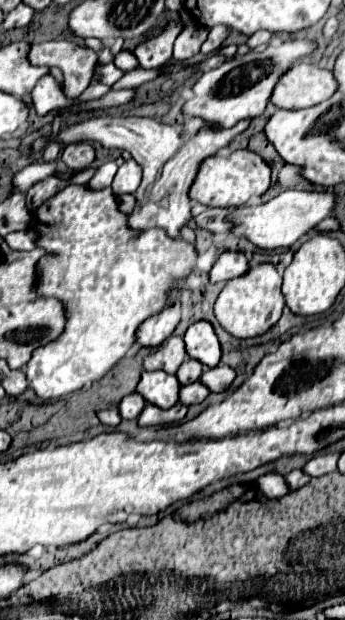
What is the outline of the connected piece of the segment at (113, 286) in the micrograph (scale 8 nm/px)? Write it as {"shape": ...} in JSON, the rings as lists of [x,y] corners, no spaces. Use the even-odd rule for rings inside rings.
{"shape":[[[69,185],[69,187],[65,187],[63,191],[59,191],[55,197],[51,197],[47,203],[43,203],[39,209],[35,209],[35,227],[33,227],[33,229],[35,229],[35,233],[37,233],[37,247],[43,247],[43,249],[55,253],[55,255],[47,255],[47,257],[43,257],[43,259],[39,261],[39,281],[37,281],[39,285],[37,285],[37,291],[39,291],[41,295],[45,295],[45,297],[55,297],[55,299],[59,299],[59,301],[65,305],[65,309],[67,309],[67,329],[65,329],[65,333],[63,333],[59,339],[55,339],[53,343],[47,343],[47,345],[35,349],[31,361],[29,361],[29,363],[25,365],[25,369],[23,369],[23,373],[25,373],[27,381],[29,381],[29,387],[37,393],[37,397],[39,397],[41,401],[61,399],[61,397],[65,397],[65,395],[69,395],[69,393],[73,393],[73,391],[79,391],[79,389],[85,387],[87,383],[99,381],[111,367],[115,367],[117,361],[123,359],[123,355],[125,355],[125,353],[131,349],[131,345],[135,343],[135,331],[137,331],[137,327],[139,327],[147,317],[151,317],[151,315],[155,315],[155,313],[159,313],[159,311],[163,309],[163,305],[167,303],[167,289],[171,289],[173,281],[175,281],[175,279],[181,279],[181,277],[187,277],[187,275],[191,273],[193,265],[195,265],[197,253],[195,253],[195,247],[191,247],[187,241],[183,241],[183,239],[169,239],[169,237],[165,235],[163,229],[149,229],[149,231],[143,231],[143,233],[131,231],[131,229],[127,229],[127,223],[125,223],[125,221],[127,221],[127,215],[121,213],[121,211],[117,209],[115,195],[113,195],[111,189],[93,191],[93,189],[87,189],[85,185]]]}

